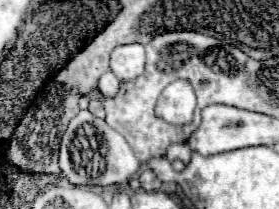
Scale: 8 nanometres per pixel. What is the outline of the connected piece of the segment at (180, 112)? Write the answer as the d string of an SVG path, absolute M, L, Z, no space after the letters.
M189 80L171 82L159 96L155 114L169 124L189 124L193 120L193 112L197 108L195 90Z

